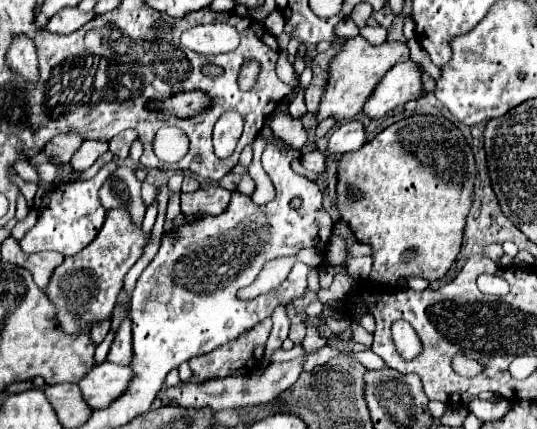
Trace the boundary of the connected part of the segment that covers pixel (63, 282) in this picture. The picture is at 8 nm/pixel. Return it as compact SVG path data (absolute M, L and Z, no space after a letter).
M110 209L96 239L80 253L64 257L62 265L52 271L52 277L44 287L48 299L56 305L56 321L60 321L60 329L64 329L64 333L80 333L80 329L90 331L98 321L110 318L124 277L142 255L146 243L148 239L142 229L130 223L130 215L126 211Z

